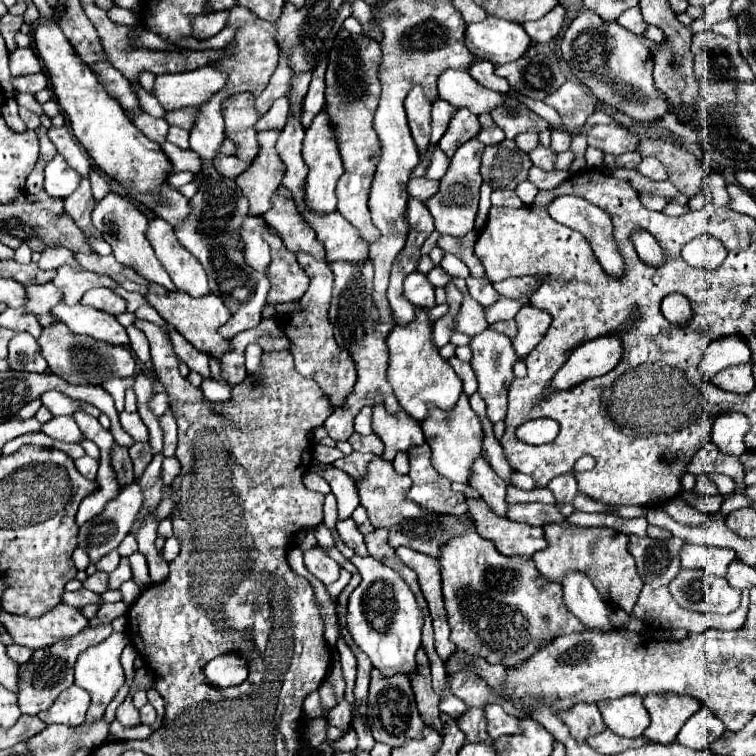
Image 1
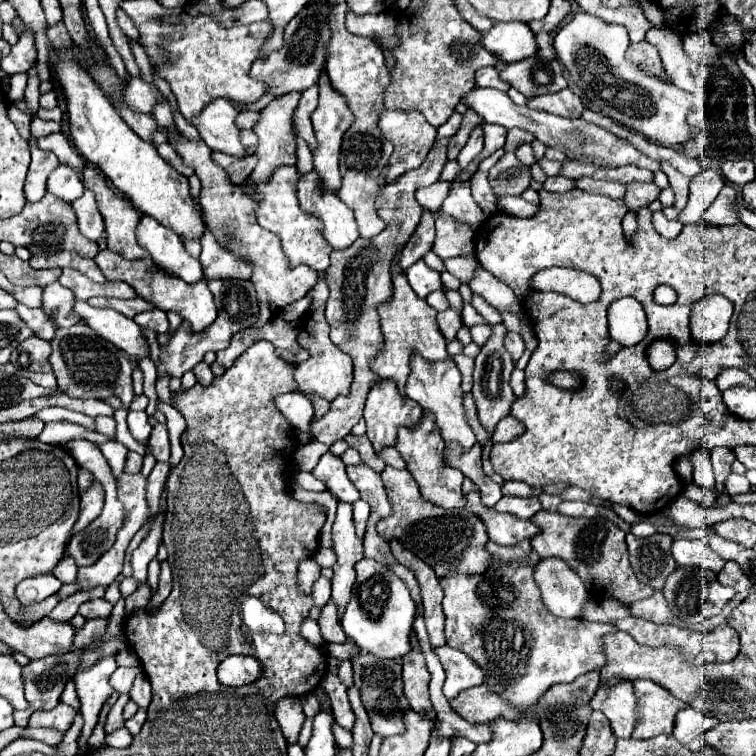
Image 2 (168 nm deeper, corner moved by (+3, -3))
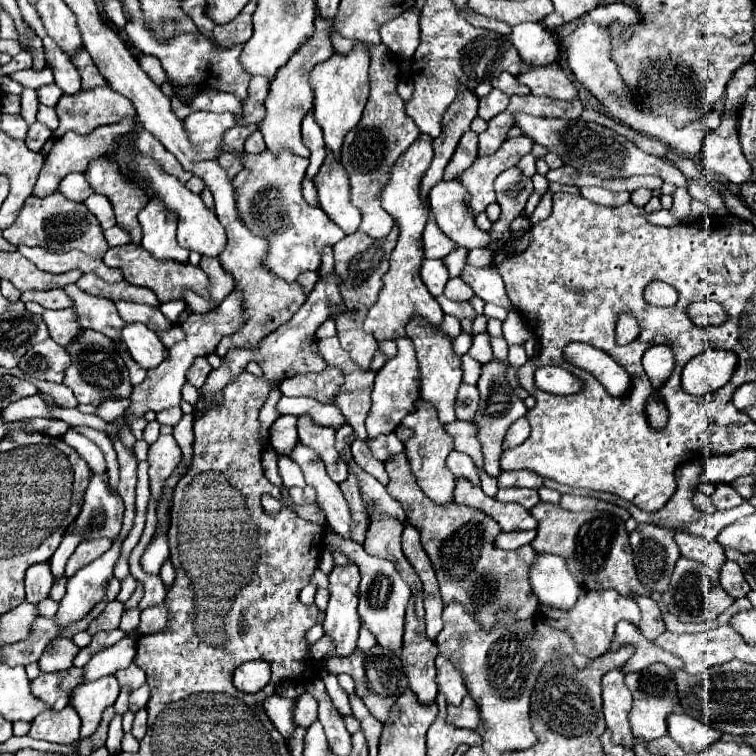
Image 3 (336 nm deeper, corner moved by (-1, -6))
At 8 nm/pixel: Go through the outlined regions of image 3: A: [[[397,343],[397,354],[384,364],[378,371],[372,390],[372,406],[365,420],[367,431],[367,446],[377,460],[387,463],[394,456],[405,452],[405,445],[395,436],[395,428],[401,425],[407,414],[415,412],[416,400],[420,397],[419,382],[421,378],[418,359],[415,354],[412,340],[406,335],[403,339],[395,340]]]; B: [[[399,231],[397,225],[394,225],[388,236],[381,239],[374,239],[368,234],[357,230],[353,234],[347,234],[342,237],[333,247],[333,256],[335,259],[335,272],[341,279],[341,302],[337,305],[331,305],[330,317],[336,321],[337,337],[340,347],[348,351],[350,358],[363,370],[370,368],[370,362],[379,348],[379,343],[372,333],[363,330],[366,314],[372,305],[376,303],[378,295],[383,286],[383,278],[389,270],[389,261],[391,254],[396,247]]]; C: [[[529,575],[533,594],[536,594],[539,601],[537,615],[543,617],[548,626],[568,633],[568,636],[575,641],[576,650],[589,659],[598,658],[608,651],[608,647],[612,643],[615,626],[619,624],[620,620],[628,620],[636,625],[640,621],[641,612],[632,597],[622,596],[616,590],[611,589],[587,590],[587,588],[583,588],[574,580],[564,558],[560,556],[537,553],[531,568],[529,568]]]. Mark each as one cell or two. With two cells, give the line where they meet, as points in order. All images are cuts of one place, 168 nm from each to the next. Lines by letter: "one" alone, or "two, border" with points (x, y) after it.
A: two, border (394, 433), (380, 434), (374, 438), (368, 438)
B: one
C: two, border (581, 586), (576, 601), (566, 610), (561, 610), (547, 604), (539, 605)

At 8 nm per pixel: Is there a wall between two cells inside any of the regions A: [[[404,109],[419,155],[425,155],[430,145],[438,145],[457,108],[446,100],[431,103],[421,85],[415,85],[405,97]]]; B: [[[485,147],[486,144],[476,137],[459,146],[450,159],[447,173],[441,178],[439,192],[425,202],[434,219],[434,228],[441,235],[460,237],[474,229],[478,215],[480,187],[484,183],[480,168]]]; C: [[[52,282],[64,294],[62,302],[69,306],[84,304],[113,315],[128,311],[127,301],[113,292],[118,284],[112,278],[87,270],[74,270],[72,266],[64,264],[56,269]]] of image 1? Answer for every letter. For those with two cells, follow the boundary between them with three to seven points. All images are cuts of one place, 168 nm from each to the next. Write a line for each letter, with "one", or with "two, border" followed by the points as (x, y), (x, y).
A: two, border (432, 103), (430, 112), (430, 144)
B: one
C: two, border (112, 289), (101, 286), (92, 287), (82, 296), (79, 300), (80, 303)

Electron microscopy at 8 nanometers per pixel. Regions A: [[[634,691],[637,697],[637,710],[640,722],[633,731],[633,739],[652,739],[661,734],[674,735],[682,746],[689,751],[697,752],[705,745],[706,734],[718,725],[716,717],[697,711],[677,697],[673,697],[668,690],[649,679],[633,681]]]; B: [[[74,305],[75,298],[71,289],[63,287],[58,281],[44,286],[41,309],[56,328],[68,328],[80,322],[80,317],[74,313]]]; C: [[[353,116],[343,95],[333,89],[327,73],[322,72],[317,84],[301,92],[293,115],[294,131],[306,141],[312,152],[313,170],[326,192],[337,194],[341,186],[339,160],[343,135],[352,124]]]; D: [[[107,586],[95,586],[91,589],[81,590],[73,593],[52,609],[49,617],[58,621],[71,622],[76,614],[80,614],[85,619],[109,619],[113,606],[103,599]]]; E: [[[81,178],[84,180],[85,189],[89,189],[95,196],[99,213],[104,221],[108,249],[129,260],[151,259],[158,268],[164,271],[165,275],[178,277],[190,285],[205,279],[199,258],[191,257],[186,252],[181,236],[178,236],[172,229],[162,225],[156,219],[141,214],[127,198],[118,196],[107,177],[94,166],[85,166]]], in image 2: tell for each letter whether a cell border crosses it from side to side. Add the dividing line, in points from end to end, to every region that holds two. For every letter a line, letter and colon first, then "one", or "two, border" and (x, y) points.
A: two, border (688, 706), (675, 716), (672, 733)
B: one
C: two, border (317, 84), (317, 104), (310, 115), (316, 145), (311, 150)
D: two, border (102, 598), (97, 597), (83, 602), (77, 608), (77, 613)
E: two, border (143, 215), (137, 223), (135, 236), (137, 242), (151, 258)

